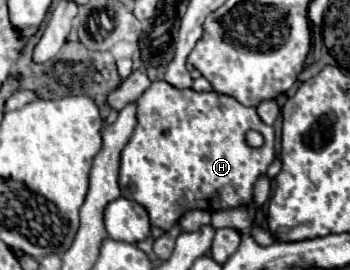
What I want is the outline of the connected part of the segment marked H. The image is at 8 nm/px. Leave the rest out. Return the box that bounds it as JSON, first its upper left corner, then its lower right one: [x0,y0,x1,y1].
[119,81,275,231]

